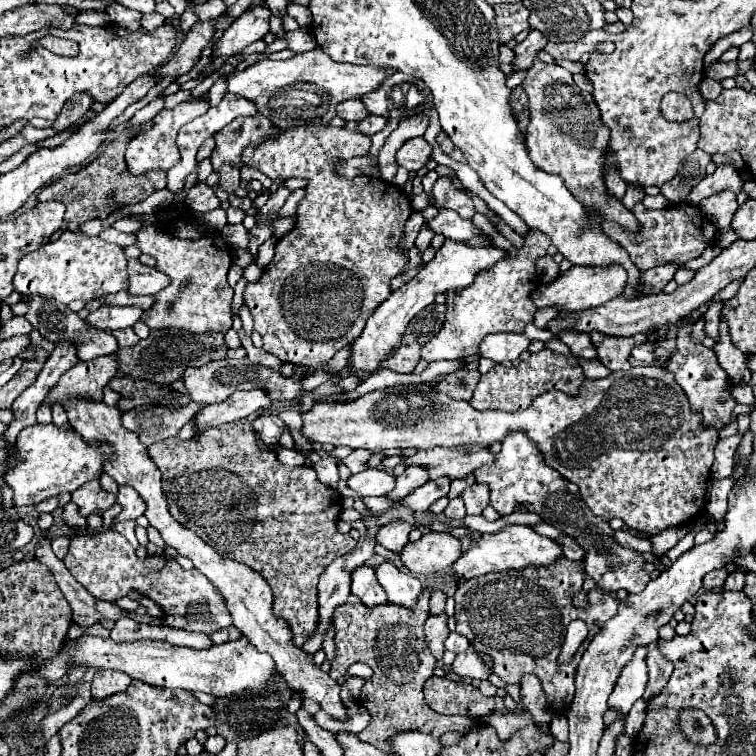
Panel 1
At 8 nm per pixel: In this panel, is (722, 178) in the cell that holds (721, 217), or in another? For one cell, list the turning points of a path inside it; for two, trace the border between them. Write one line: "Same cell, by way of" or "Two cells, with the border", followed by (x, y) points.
Two cells, with the border (698, 205), (702, 200), (705, 200), (707, 197), (713, 196), (714, 194), (720, 192), (728, 191), (736, 194)

